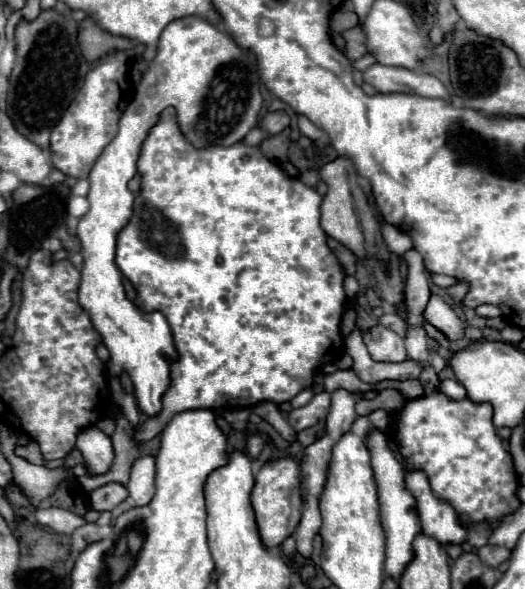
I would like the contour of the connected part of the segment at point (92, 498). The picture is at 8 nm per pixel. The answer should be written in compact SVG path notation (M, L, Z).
M107 483L89 493L89 505L95 511L111 511L125 499L127 499L127 489L117 483Z

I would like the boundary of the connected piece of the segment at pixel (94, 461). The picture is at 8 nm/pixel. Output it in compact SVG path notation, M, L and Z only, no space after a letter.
M89 427L81 431L77 437L77 449L85 459L85 467L89 475L103 475L109 471L115 453L111 439L103 431L99 431L97 427Z

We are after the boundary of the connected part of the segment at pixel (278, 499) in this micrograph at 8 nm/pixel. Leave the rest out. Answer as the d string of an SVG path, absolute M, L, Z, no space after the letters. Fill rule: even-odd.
M283 457L277 461L267 461L255 475L255 487L251 493L251 503L255 509L259 533L267 549L275 549L289 535L293 535L301 519L301 487L299 487L299 465L293 457Z

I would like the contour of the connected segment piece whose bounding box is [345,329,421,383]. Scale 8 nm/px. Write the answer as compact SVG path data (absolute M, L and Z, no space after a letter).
M355 329L345 339L345 349L353 357L353 371L357 377L365 383L381 383L381 381L407 381L417 379L421 373L421 365L415 361L403 361L403 363L379 363L373 361L367 347L363 345L361 333Z

